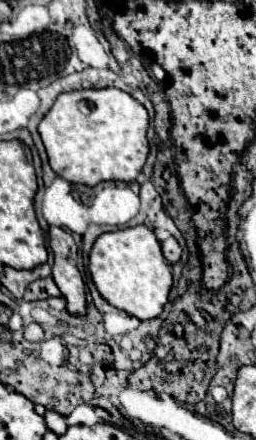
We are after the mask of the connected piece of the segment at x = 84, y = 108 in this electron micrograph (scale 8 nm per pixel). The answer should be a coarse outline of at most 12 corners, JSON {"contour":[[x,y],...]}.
{"contour":[[122,89],[62,93],[38,131],[70,183],[136,181],[150,115]]}

